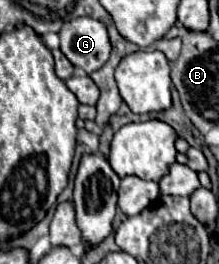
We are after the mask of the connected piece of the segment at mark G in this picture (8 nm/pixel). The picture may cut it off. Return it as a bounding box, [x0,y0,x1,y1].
[61,17,111,73]

